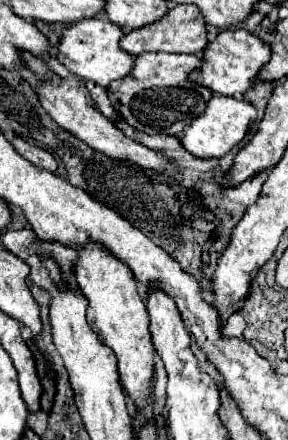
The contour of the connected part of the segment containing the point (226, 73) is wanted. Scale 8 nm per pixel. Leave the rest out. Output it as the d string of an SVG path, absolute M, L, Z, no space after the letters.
M243 28L223 30L217 34L217 38L213 42L207 44L207 50L203 50L201 68L191 72L189 78L195 84L207 86L213 94L241 98L245 94L245 90L249 90L255 84L255 78L257 78L259 70L265 66L265 62L269 60L269 56L271 56L269 46L265 42L261 42L257 36L249 34L247 30L243 30Z

